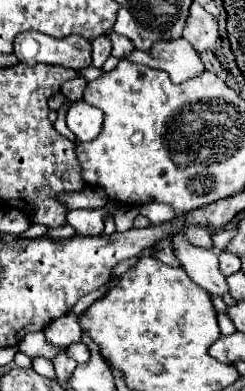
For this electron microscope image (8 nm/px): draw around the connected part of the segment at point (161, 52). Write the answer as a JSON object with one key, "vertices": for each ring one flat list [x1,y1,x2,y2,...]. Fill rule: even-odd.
{"vertices":[[184,38,170,40,170,42,158,42,154,44,150,52,130,52,126,60,152,66,152,68,160,68,168,72,174,84,182,84,204,72,204,64,200,62,198,52,190,48,190,44,186,44]]}

